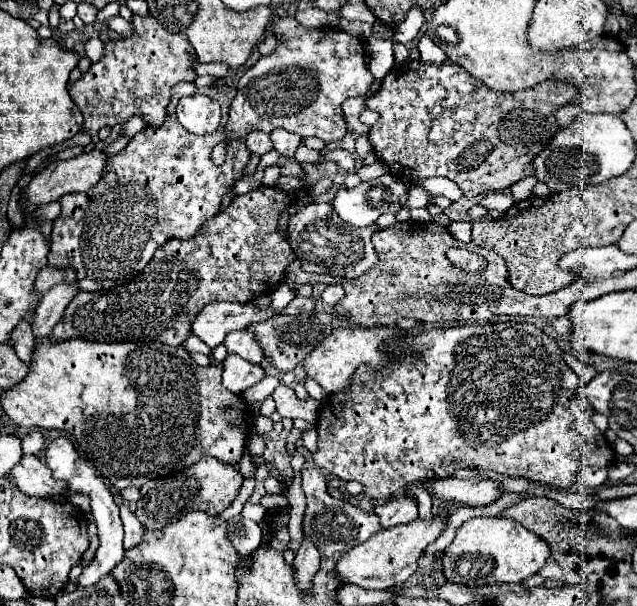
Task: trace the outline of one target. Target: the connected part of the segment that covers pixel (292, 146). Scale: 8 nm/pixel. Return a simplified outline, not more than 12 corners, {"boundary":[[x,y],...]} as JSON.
{"boundary":[[284,128],[270,134],[280,156],[294,158],[300,138]]}

